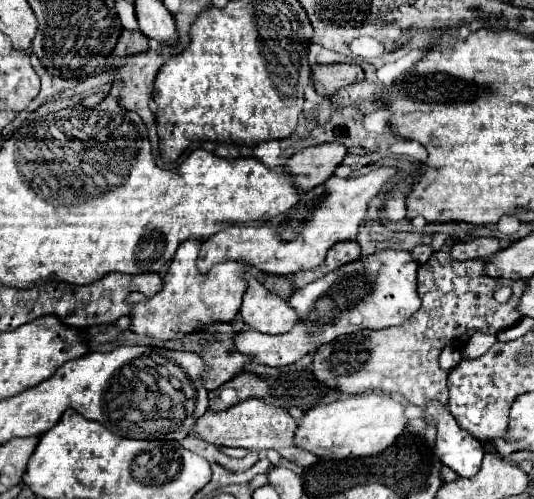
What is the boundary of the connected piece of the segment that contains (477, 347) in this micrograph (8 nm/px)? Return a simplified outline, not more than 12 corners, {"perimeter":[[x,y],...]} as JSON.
{"perimeter":[[475,333],[461,359],[481,357],[495,343],[495,335]]}

